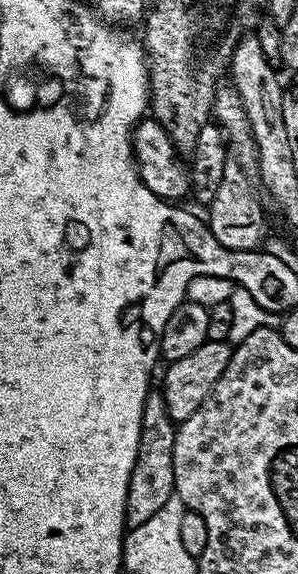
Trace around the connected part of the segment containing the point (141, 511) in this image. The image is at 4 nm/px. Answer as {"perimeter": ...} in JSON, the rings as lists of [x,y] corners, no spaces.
{"perimeter":[[[149,390],[144,408],[142,409],[142,429],[138,437],[138,457],[134,461],[134,469],[130,473],[130,488],[128,492],[128,508],[124,514],[124,522],[128,525],[135,525],[140,521],[150,521],[166,501],[174,498],[176,486],[174,485],[174,441],[176,440],[177,424],[172,422],[170,413],[166,413],[166,401],[159,390]]]}

